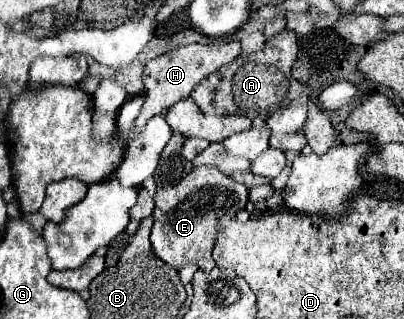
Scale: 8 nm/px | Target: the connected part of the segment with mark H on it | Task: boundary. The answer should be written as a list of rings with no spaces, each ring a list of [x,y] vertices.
[[[212,42],[212,44],[188,44],[178,50],[166,52],[154,60],[150,60],[144,68],[144,86],[146,86],[146,102],[142,106],[140,116],[136,118],[136,128],[142,128],[150,116],[160,114],[170,108],[178,100],[190,96],[190,92],[210,74],[218,72],[222,66],[230,64],[240,54],[240,42]]]

